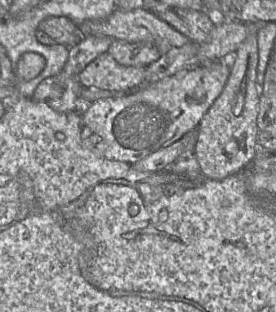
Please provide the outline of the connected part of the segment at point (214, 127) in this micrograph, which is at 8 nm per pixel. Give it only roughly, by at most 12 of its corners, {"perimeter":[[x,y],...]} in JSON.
{"perimeter":[[253,30],[198,124],[208,180],[257,154],[260,94]]}

